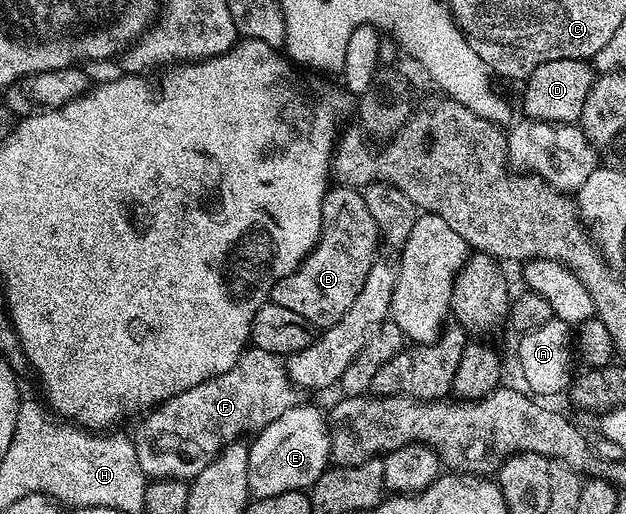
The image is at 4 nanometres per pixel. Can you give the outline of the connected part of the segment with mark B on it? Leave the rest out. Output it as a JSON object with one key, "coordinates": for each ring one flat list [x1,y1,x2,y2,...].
{"coordinates":[[330,185,323,200,321,238,292,274,273,283,272,301,293,309,308,320,329,320,347,312,378,257,377,246,377,222,371,212,367,212,364,193,352,186]]}

